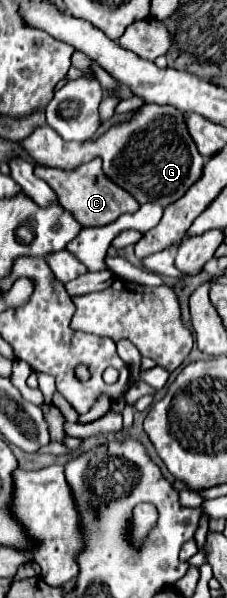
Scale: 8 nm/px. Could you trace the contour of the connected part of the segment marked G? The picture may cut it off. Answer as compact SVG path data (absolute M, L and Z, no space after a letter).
M144 104L132 120L112 126L98 140L88 142L64 142L50 126L38 126L30 136L22 142L22 148L28 152L32 160L42 166L52 168L76 168L82 162L88 162L96 156L104 160L104 172L126 192L130 192L140 204L152 202L168 206L184 196L186 188L200 178L204 158L196 150L186 124L184 112L172 106Z

